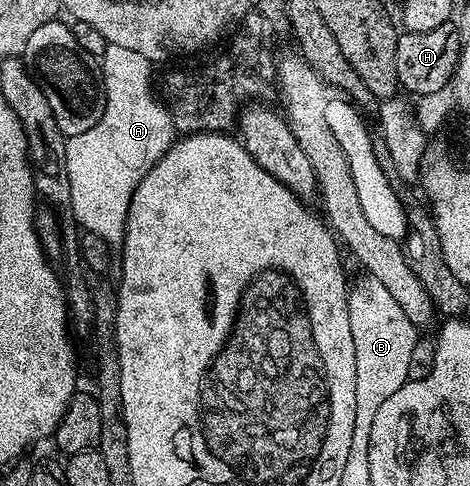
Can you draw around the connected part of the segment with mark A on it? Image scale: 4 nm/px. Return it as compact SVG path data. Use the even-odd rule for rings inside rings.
M112 43L100 58L100 62L102 80L106 86L104 113L100 121L92 125L92 129L69 136L66 141L66 168L70 186L68 211L74 214L73 222L83 232L91 231L98 234L100 238L106 239L108 244L118 245L126 236L126 214L130 208L132 193L136 193L148 169L152 169L152 165L156 165L156 161L160 161L160 157L164 157L166 150L174 144L176 132L170 108L166 106L156 90L156 79L155 83L153 79L155 68L149 59L136 53L136 49L124 49L122 43Z

